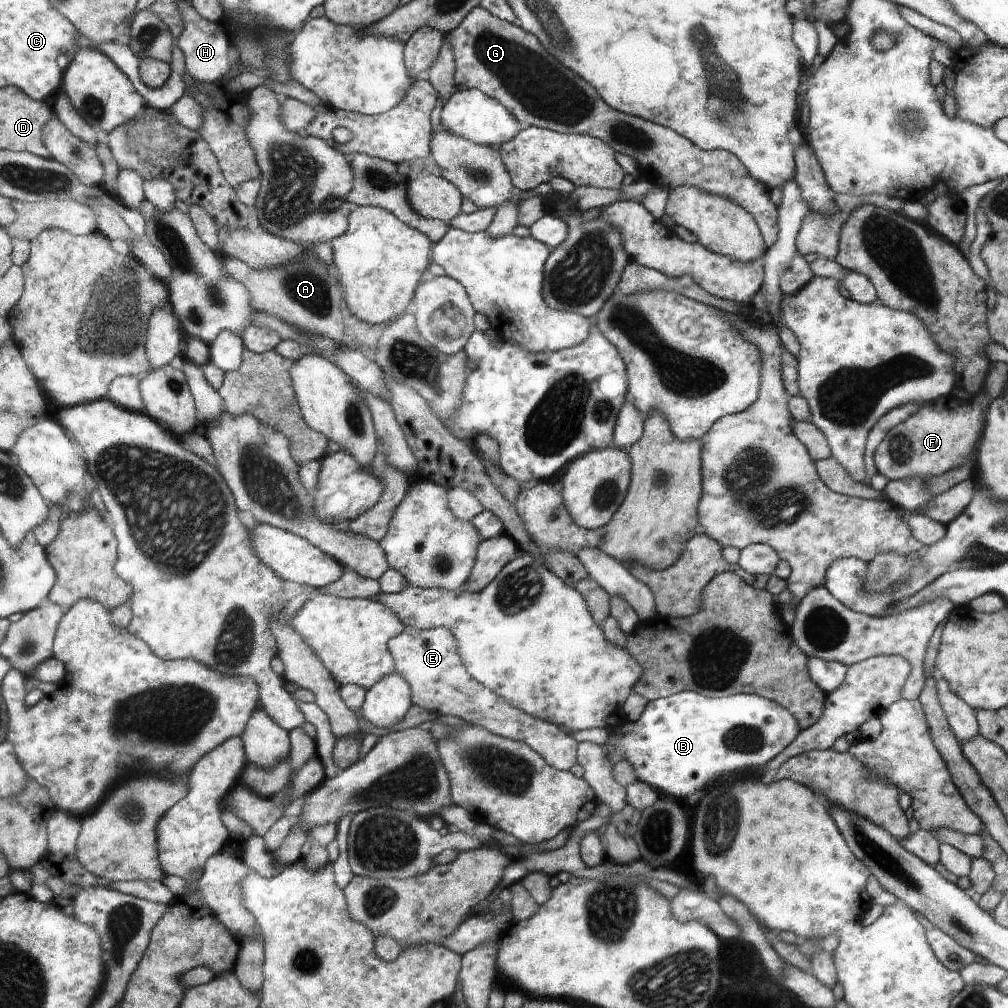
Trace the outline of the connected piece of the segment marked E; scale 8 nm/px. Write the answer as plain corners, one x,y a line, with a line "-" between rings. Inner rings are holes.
407,627
391,639
388,646
396,660
395,671
411,686
413,704
438,712
440,715
458,716
491,733
526,743
552,765
552,768
569,771
574,766
576,758
574,738
570,738
561,726
528,715
521,708
516,708
516,705
510,708
504,697
486,685
480,684
464,666
457,640
447,628

